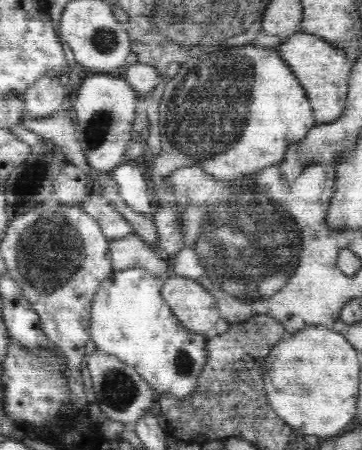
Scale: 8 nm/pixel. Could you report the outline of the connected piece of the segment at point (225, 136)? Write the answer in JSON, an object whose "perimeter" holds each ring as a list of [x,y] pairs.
{"perimeter":[[[250,43],[230,49],[217,49],[180,64],[178,73],[170,78],[165,86],[159,105],[161,153],[157,158],[148,155],[143,159],[150,162],[149,173],[157,185],[155,197],[158,209],[153,217],[157,238],[154,245],[171,257],[184,247],[180,224],[176,218],[176,190],[170,182],[166,182],[174,172],[185,167],[198,166],[203,173],[219,181],[248,177],[264,170],[265,167],[284,161],[288,147],[302,141],[318,124],[306,91],[299,85],[298,78],[291,73],[286,62],[276,54],[275,49],[266,49]]]}

